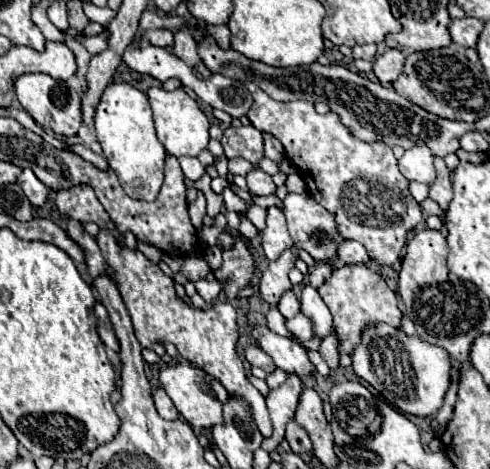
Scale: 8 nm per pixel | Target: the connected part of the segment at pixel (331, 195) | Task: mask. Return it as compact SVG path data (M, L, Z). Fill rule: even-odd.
M246 82L246 88L250 90L250 94L254 98L254 106L250 108L250 112L246 116L258 130L272 132L282 142L286 158L292 162L292 166L304 178L308 194L334 216L338 234L342 234L344 238L358 240L370 254L370 260L380 266L392 266L396 260L400 260L408 232L414 230L422 222L422 210L420 210L420 204L410 196L408 180L400 174L398 160L394 158L390 146L386 146L382 142L366 144L362 140L356 140L350 134L350 130L346 126L342 126L340 118L334 112L320 116L320 114L316 114L312 102L272 100L254 82Z

